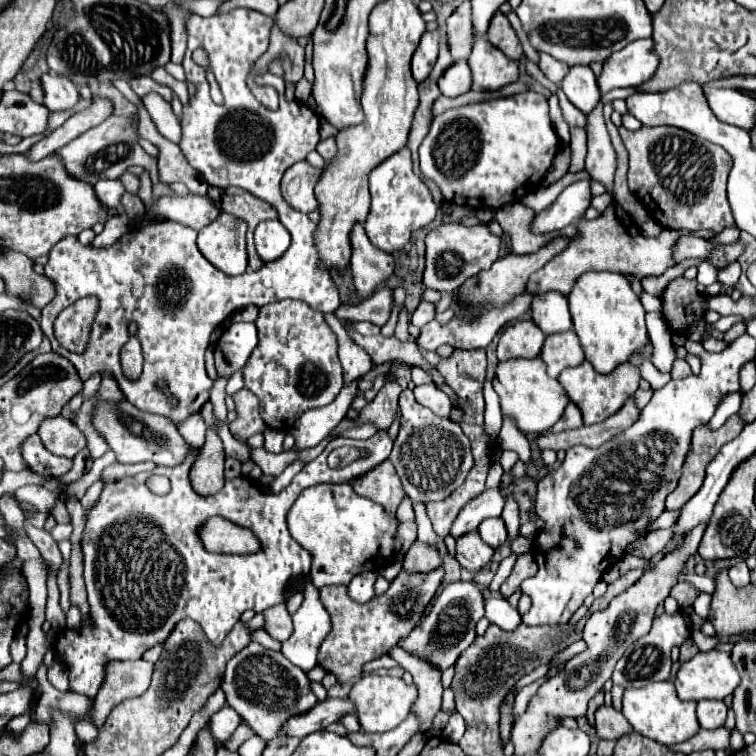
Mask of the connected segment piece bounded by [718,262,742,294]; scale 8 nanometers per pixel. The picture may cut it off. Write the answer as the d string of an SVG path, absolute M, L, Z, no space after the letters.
M734 262L732 266L726 266L724 270L720 270L718 272L718 278L722 280L720 284L722 284L722 294L726 292L726 290L730 290L732 288L732 284L736 284L736 280L740 278L740 264L738 262Z

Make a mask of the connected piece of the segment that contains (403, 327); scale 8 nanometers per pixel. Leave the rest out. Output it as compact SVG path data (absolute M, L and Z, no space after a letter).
M406 308L399 313L397 326L394 332L394 336L401 342L407 342L409 339L408 333L408 313Z

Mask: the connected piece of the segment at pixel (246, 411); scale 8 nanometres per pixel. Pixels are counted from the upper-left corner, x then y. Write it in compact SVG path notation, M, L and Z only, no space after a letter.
M242 388L240 392L236 392L234 402L236 402L238 417L229 423L232 434L240 434L242 438L250 438L252 434L266 430L266 424L260 418L260 412L258 412L258 398L250 390Z

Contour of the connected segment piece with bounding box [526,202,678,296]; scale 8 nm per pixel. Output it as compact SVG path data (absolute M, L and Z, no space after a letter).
M612 202L596 220L578 220L576 226L580 230L580 238L570 242L546 266L530 276L526 286L530 294L544 294L554 290L568 296L574 282L586 272L618 272L642 280L646 276L660 276L676 264L672 250L678 240L678 232L664 228L654 238L642 236L632 218L616 202Z

